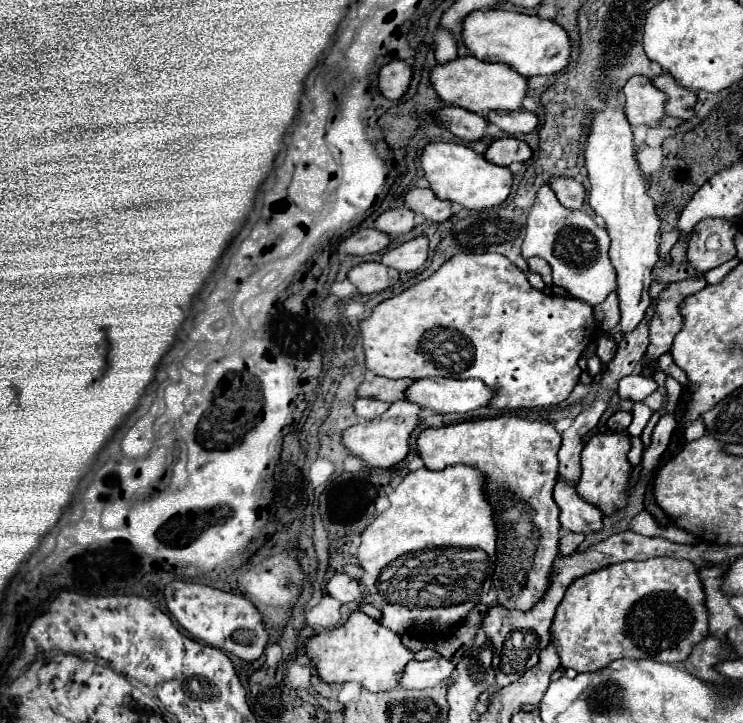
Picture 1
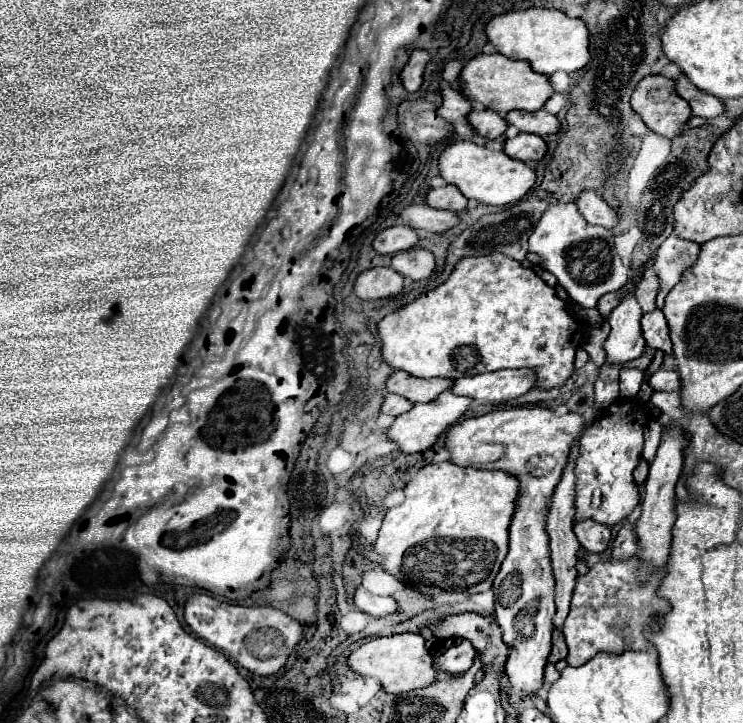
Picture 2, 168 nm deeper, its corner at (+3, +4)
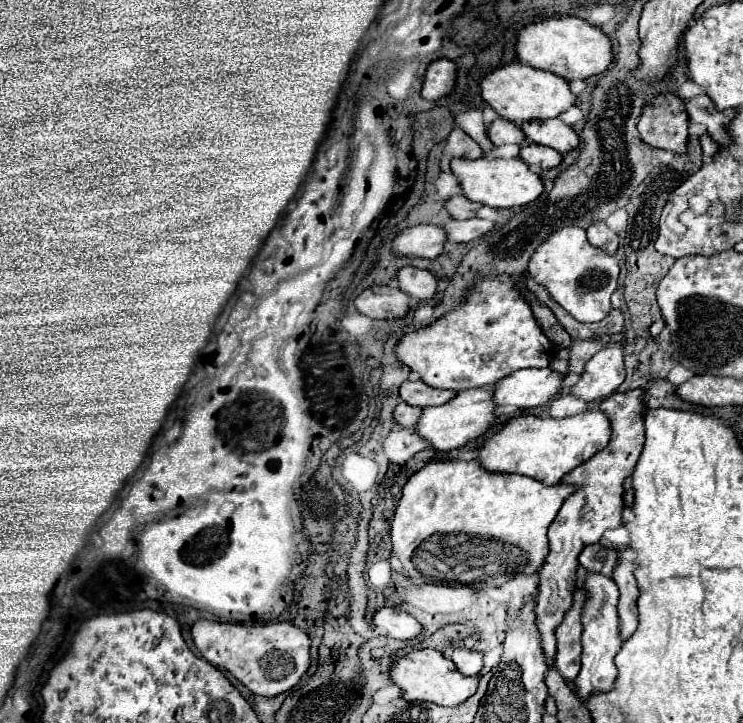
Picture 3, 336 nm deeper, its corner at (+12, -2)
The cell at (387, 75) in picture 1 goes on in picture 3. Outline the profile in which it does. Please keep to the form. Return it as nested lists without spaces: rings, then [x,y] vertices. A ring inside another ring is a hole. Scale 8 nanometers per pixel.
[[[438,59],[430,63],[424,77],[422,97],[428,101],[438,101],[448,97],[456,89],[456,75],[458,75],[458,67],[450,59]]]

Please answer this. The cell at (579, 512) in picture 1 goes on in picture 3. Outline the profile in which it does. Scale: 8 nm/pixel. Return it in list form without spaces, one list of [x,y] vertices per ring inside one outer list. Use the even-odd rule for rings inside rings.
[[[596,543],[596,545],[584,547],[584,551],[578,557],[578,563],[590,573],[602,573],[610,577],[618,559],[606,559],[606,547]]]

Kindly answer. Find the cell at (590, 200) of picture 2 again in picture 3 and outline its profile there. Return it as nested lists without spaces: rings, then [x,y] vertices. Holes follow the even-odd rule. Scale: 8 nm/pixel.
[[[598,221],[598,223],[590,225],[586,235],[588,235],[588,243],[592,243],[592,247],[600,247],[602,251],[608,251],[610,255],[616,253],[616,249],[618,249],[618,235],[612,233],[606,223]]]

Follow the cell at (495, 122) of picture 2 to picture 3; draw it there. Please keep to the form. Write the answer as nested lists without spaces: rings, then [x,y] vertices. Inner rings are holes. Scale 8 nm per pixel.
[[[498,119],[490,125],[490,141],[498,147],[498,145],[506,145],[506,143],[524,143],[526,141],[526,135],[524,131],[520,129],[520,125],[512,123],[512,121],[506,121],[506,119]]]

